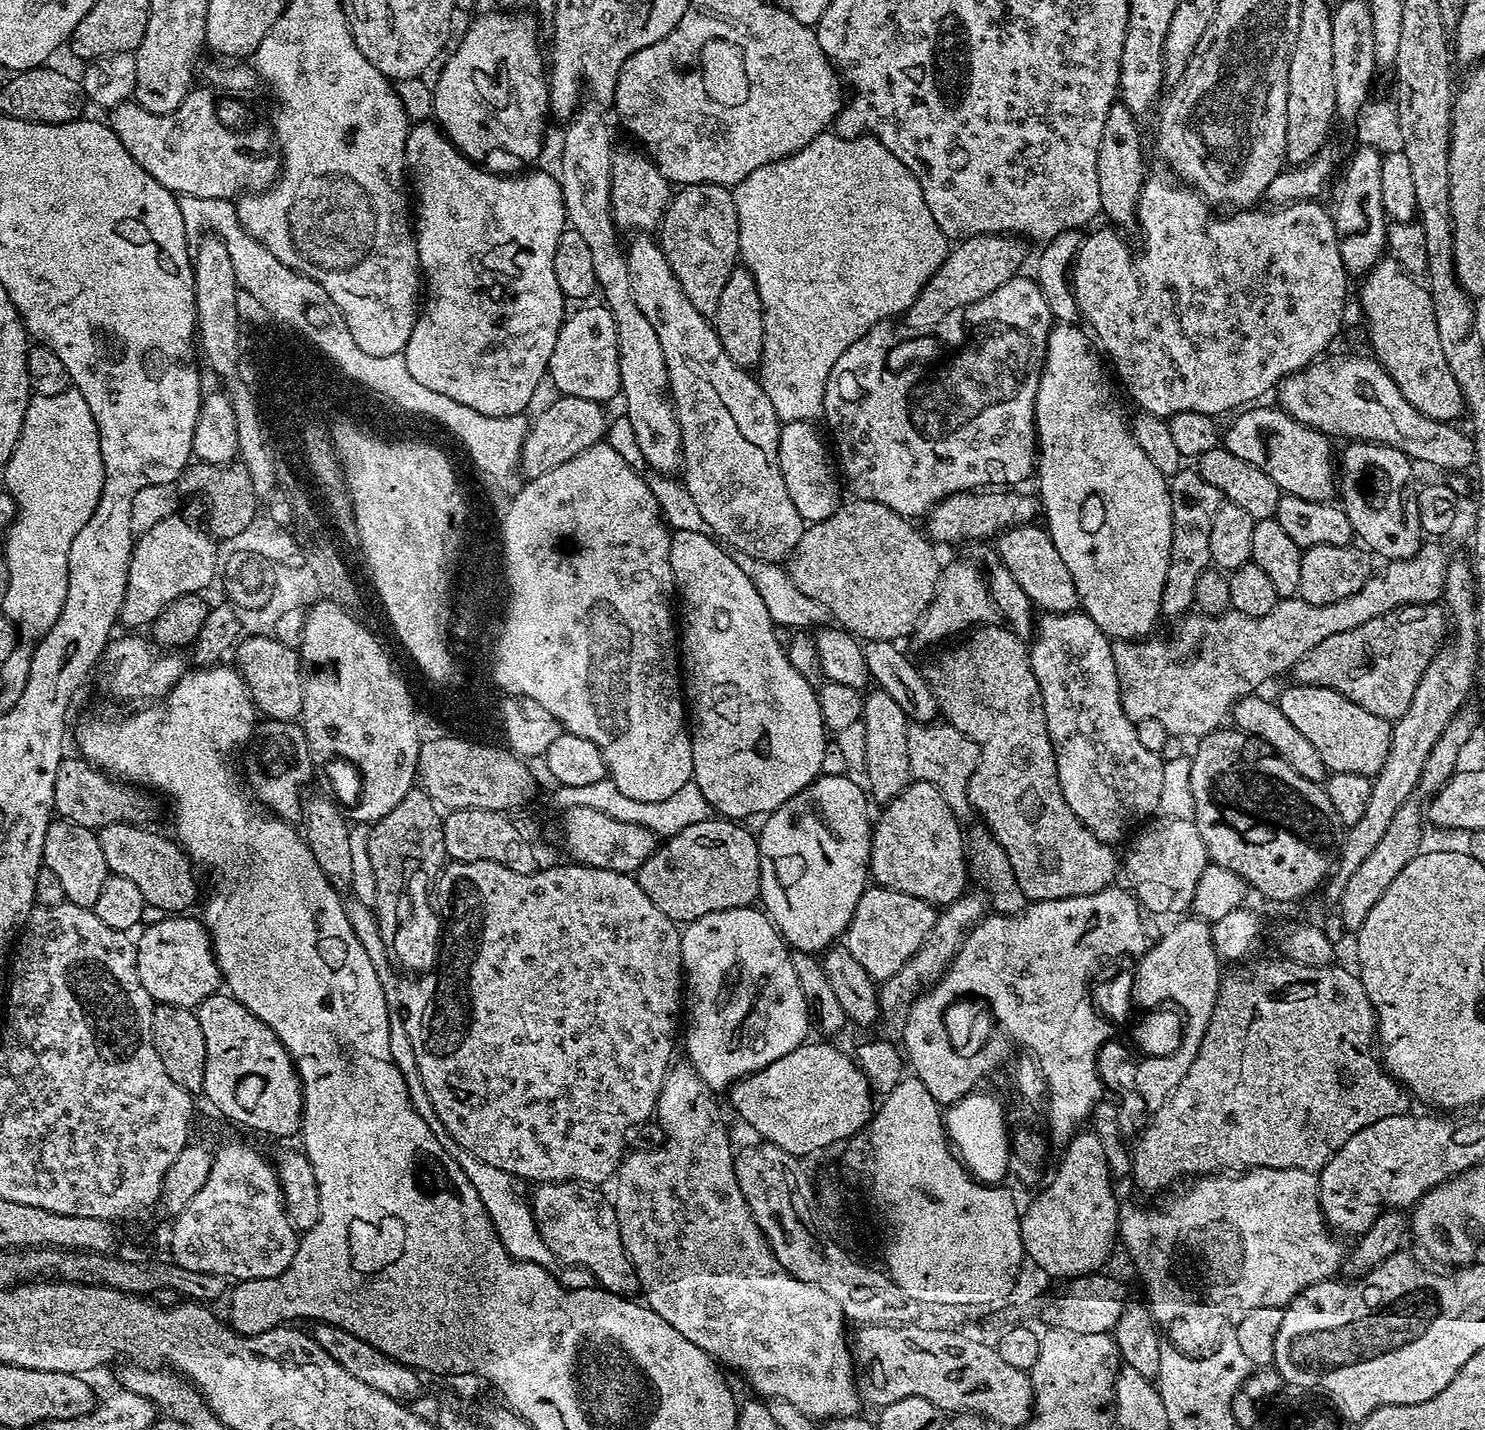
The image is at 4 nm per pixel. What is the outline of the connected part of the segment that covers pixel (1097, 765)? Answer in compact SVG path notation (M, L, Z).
M1083 610L1074 612L1044 612L1043 615L1035 621L1034 639L1030 644L1028 657L1034 670L1034 678L1038 678L1038 686L1042 690L1044 699L1044 709L1046 710L1046 726L1050 734L1050 742L1054 745L1054 754L1056 755L1056 765L1058 766L1058 782L1062 786L1062 794L1066 798L1066 806L1074 810L1074 814L1098 838L1103 844L1119 845L1120 839L1129 835L1128 828L1135 829L1141 822L1147 821L1160 807L1162 798L1162 770L1164 769L1164 760L1161 753L1154 750L1146 750L1142 742L1138 742L1138 730L1135 723L1124 713L1124 707L1120 701L1120 683L1118 682L1118 670L1114 666L1114 654L1112 653L1113 641L1095 624Z

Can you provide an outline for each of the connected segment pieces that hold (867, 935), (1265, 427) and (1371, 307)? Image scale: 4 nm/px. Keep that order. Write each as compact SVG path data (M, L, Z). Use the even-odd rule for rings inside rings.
M869 886L864 889L862 898L858 898L858 906L848 924L846 943L850 954L854 954L873 980L888 980L898 974L898 970L902 970L902 966L922 946L937 915L937 909L922 898L902 894L893 888Z
M1264 406L1249 407L1235 417L1237 420L1223 433L1223 447L1228 448L1230 454L1250 462L1250 466L1258 466L1258 470L1262 470L1262 474L1270 474L1270 478L1274 478L1281 493L1306 498L1310 502L1331 501L1338 492L1338 468L1334 463L1334 456L1332 460L1333 441L1317 428L1306 426L1302 422L1298 422L1293 416L1286 415L1284 409L1279 406L1260 407Z
M1381 258L1377 264L1372 265L1367 272L1364 273L1360 284L1360 308L1364 311L1364 320L1368 323L1368 340L1372 343L1371 355L1381 366L1388 371L1390 378L1394 378L1394 382L1398 386L1398 390L1402 390L1402 398L1406 398L1406 402L1410 402L1410 406L1414 406L1414 410L1418 410L1422 414L1426 414L1432 420L1447 420L1449 422L1459 421L1459 416L1465 415L1464 394L1458 382L1455 381L1454 374L1450 372L1450 366L1446 364L1446 353L1442 351L1442 341L1438 336L1438 318L1434 316L1434 302L1431 294L1428 293L1427 287L1423 283L1420 284L1417 277L1409 271L1405 271L1403 266L1396 260L1391 258Z

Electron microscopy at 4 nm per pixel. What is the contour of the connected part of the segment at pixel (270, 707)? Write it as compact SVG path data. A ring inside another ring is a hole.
M272 634L245 635L234 649L234 664L244 684L252 693L257 709L267 719L295 721L303 713L302 665L297 649L278 642Z

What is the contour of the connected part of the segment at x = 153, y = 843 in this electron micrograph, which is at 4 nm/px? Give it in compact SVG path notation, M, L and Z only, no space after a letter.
M111 824L99 829L98 835L102 846L102 858L106 858L109 873L122 878L130 878L138 890L142 890L142 898L149 909L157 908L160 914L180 914L196 900L196 872L193 861L188 859L188 853L176 843L175 839L159 836L156 832L135 824Z

